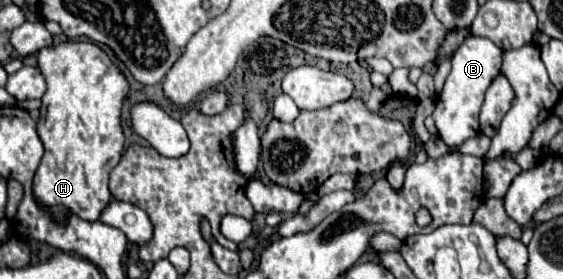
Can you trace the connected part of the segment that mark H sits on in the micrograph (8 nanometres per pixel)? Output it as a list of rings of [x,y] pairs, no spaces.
[[[61,42],[53,48],[43,48],[37,54],[37,68],[45,76],[47,92],[41,98],[41,116],[37,120],[37,134],[45,146],[45,156],[33,178],[35,202],[45,208],[51,218],[65,224],[69,216],[77,216],[87,222],[99,220],[101,212],[111,200],[107,182],[109,172],[119,164],[123,152],[123,130],[121,130],[121,106],[127,96],[129,84],[123,74],[111,64],[107,54],[91,42]]]

